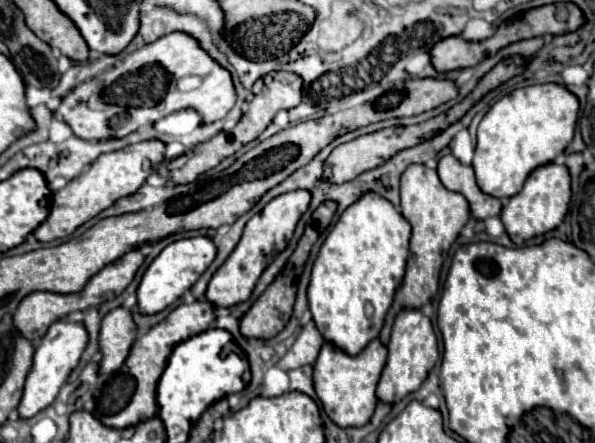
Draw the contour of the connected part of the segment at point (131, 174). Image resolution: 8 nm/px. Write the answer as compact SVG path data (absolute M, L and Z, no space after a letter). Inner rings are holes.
M145 140L137 142L131 146L125 146L115 152L101 154L87 172L79 174L73 178L65 188L53 194L53 204L51 204L51 214L49 218L35 228L35 238L39 242L51 242L57 238L67 238L71 236L81 224L87 220L95 218L99 212L109 208L113 202L117 202L123 196L135 194L147 176L157 168L157 164L163 160L165 154L165 144L161 140Z

